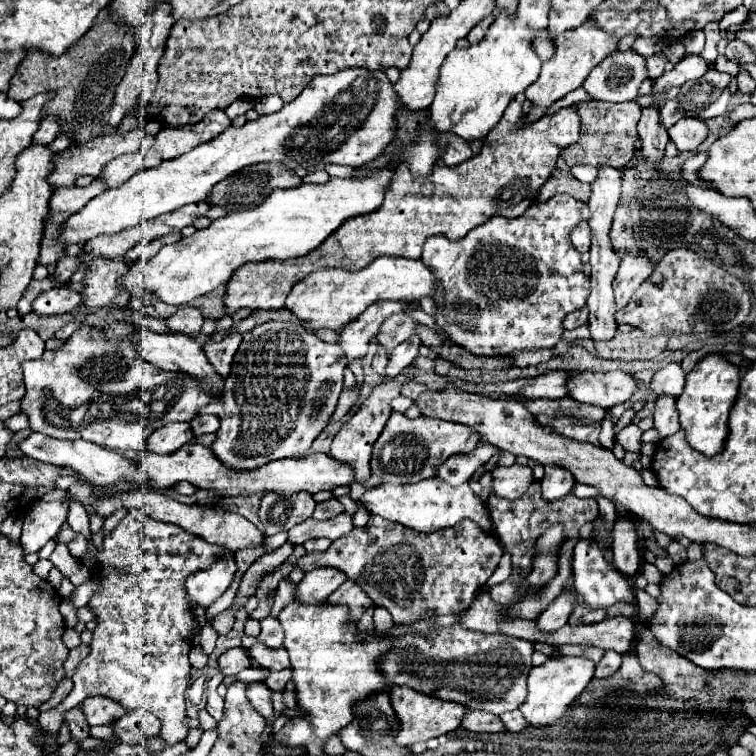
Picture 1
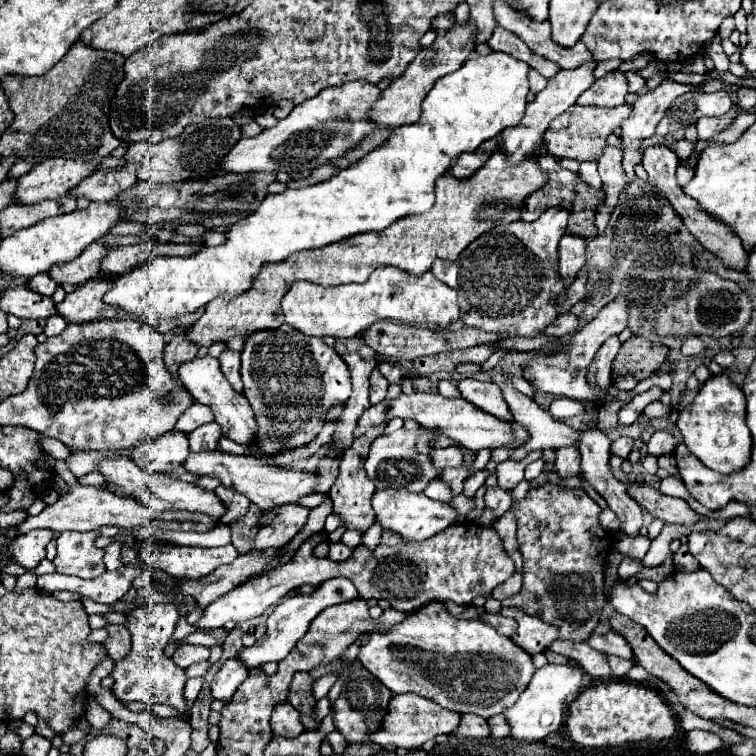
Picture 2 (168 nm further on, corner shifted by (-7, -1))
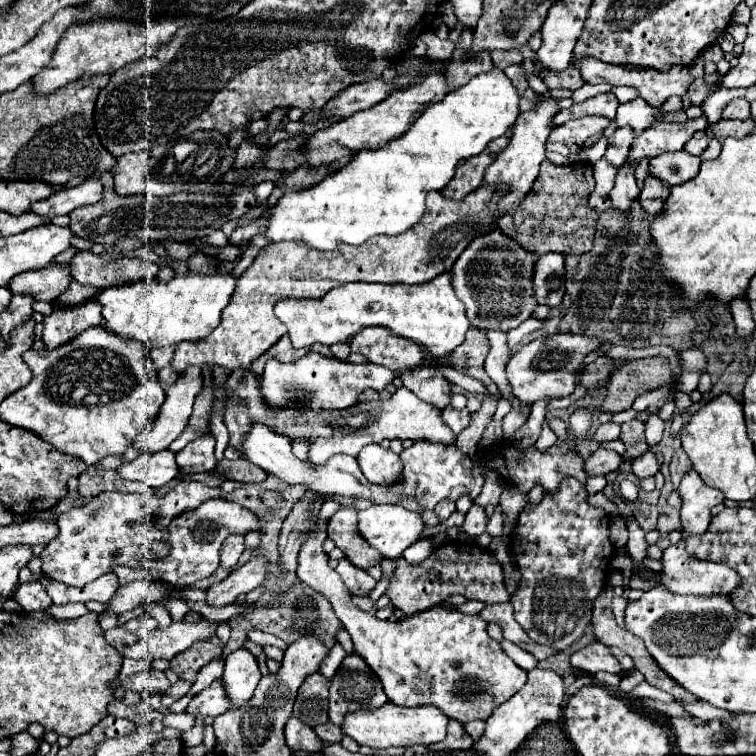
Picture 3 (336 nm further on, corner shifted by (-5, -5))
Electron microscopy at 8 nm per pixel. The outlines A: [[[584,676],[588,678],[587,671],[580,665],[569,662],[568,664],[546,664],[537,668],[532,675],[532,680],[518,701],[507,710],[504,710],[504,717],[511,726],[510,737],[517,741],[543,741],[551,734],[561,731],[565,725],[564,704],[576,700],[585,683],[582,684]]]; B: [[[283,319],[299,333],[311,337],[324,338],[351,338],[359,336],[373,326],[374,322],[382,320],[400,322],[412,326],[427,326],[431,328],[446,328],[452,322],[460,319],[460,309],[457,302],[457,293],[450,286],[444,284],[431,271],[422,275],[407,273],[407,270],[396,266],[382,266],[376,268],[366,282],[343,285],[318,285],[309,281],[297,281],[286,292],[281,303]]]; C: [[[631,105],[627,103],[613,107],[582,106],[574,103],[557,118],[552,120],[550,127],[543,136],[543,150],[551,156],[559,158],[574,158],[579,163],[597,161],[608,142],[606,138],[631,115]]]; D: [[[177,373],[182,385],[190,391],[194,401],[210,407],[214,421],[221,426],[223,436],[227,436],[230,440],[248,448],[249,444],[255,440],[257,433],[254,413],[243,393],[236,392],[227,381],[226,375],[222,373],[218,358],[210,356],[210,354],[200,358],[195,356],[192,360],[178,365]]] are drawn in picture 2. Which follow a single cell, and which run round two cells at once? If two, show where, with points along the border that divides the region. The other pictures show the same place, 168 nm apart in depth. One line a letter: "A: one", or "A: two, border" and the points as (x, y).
A: one
B: one
C: one
D: one

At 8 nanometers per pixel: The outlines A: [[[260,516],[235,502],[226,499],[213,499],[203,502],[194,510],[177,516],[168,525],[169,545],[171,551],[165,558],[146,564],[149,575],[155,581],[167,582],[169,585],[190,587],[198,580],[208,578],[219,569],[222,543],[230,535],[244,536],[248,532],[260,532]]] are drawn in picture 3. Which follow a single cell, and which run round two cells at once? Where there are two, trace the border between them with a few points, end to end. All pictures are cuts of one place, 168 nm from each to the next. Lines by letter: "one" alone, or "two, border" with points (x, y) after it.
A: one

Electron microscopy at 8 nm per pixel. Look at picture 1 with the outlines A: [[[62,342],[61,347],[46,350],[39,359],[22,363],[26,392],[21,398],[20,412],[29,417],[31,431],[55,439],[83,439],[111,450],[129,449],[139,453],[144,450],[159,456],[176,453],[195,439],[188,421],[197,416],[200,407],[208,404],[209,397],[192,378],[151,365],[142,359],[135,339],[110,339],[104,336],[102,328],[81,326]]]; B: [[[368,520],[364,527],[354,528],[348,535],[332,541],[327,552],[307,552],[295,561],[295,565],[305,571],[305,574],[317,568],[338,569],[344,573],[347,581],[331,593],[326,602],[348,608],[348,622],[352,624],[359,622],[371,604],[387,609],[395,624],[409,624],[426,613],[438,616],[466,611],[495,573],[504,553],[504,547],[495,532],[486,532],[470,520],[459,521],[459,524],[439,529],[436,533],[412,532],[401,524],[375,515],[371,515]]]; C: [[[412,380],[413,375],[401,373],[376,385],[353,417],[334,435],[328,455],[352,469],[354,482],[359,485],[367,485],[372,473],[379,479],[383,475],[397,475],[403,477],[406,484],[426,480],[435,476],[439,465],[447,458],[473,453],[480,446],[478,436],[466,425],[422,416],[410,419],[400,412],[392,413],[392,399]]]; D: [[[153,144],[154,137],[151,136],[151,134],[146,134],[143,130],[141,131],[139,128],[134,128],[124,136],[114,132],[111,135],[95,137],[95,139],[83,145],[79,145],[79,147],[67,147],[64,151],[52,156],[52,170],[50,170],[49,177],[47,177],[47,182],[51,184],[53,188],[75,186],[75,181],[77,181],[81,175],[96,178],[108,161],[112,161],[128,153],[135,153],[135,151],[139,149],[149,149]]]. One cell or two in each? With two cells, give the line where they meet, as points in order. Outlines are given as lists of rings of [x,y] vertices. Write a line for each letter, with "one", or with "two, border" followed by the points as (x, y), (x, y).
A: two, border (187, 422), (171, 421), (159, 426), (146, 439), (142, 447), (143, 449)
B: two, border (347, 580), (352, 580), (372, 603)
C: two, border (392, 413), (372, 444), (369, 460), (369, 467), (372, 472)
D: one

